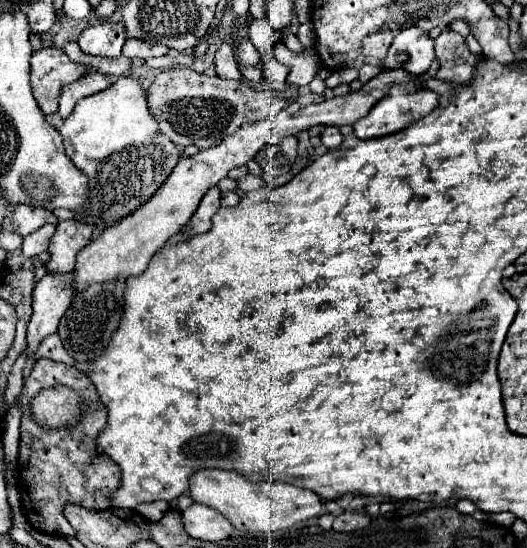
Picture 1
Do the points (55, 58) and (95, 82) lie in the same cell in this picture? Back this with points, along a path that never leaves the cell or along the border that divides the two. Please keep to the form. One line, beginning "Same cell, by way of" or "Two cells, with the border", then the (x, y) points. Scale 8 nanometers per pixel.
Two cells, with the border (57, 112), (61, 91), (67, 85), (74, 83), (75, 81), (77, 81), (77, 79), (81, 79), (82, 76), (88, 75), (89, 73)

